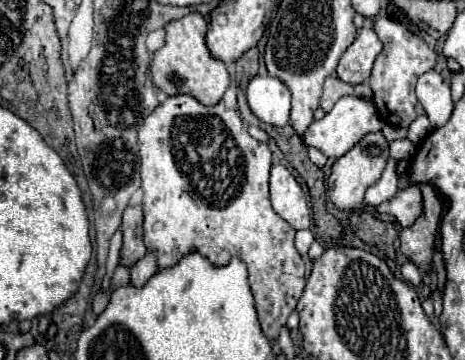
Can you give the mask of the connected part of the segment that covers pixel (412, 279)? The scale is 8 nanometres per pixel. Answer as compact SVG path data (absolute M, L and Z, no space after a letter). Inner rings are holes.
M403 263L403 267L401 267L401 275L403 275L403 279L405 281L409 281L409 283L413 283L413 285L419 285L421 283L421 275L419 275L419 269L413 265L413 263Z

